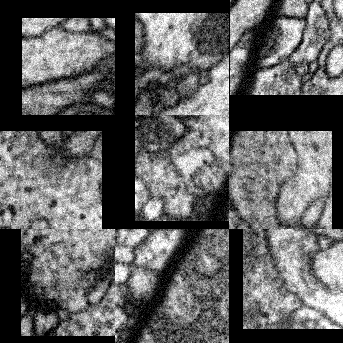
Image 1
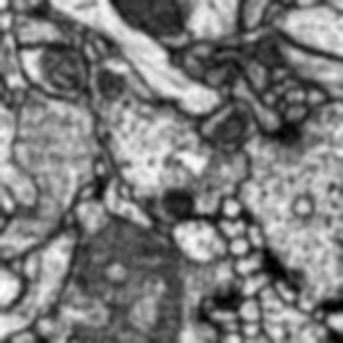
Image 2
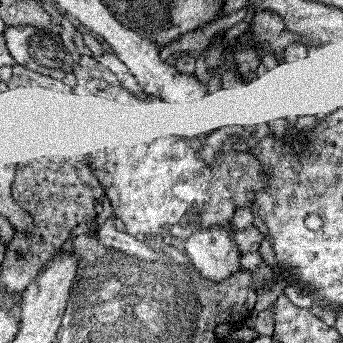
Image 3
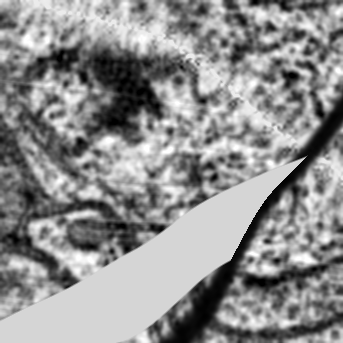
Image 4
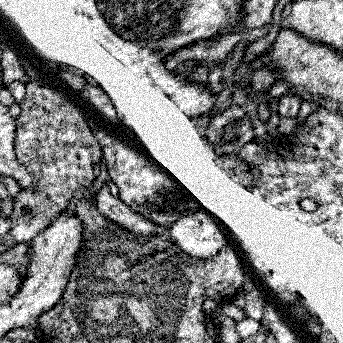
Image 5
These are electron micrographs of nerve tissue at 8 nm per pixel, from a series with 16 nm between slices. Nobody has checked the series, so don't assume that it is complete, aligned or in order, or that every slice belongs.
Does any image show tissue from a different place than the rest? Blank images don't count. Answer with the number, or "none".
4

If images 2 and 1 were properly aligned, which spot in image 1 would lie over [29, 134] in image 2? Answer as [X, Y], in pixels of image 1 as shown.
[276, 140]

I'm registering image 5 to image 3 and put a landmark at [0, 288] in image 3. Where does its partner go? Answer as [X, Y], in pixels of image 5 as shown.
[6, 241]

